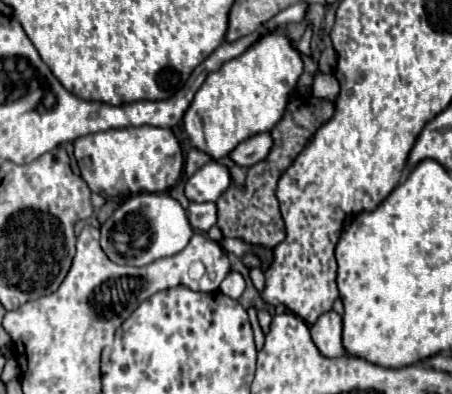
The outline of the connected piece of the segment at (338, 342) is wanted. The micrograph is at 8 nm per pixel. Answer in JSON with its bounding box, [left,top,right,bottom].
[310,310,346,358]

